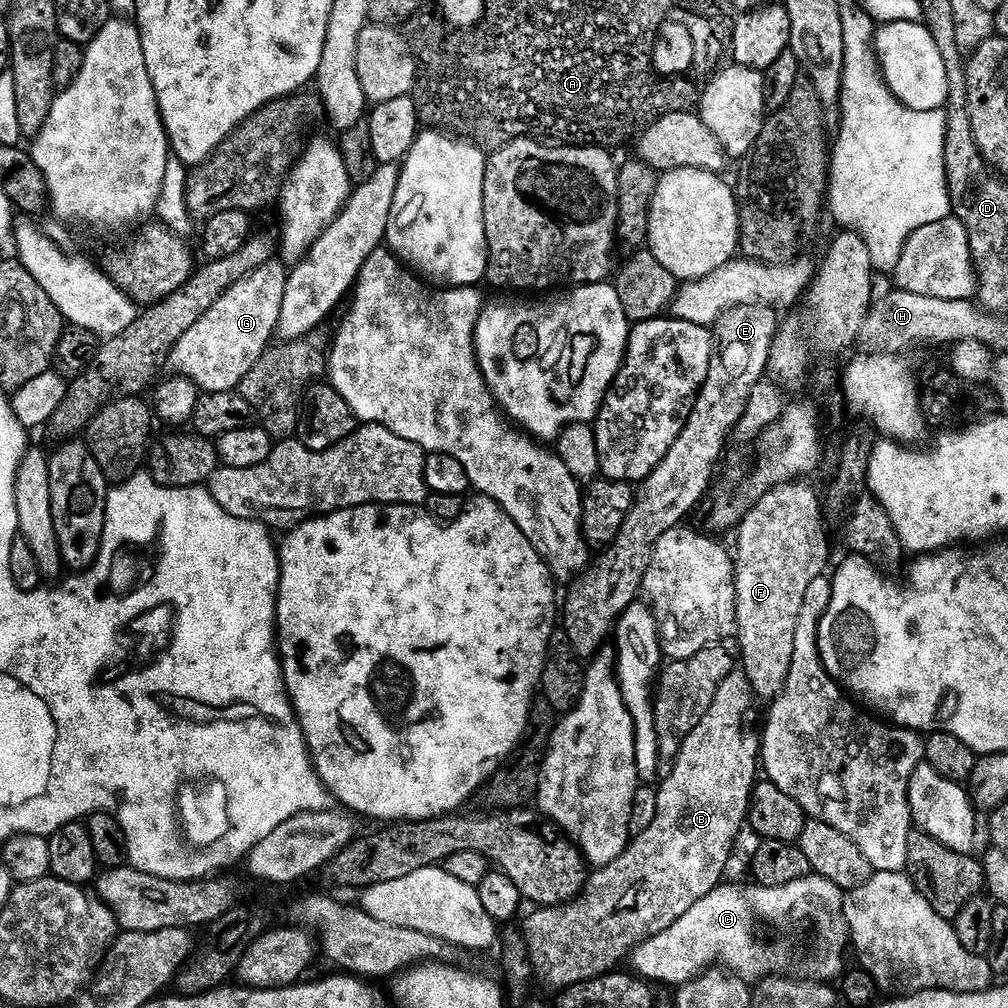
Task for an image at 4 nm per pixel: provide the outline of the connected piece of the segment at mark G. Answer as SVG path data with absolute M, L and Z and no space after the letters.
M271 262L246 275L240 282L230 286L230 290L223 292L218 302L182 334L176 345L167 355L167 367L178 376L189 376L200 387L201 393L208 392L235 392L240 383L249 373L250 368L263 356L263 352L273 343L280 327L282 314L282 294L286 294L286 282L289 269L283 263Z

